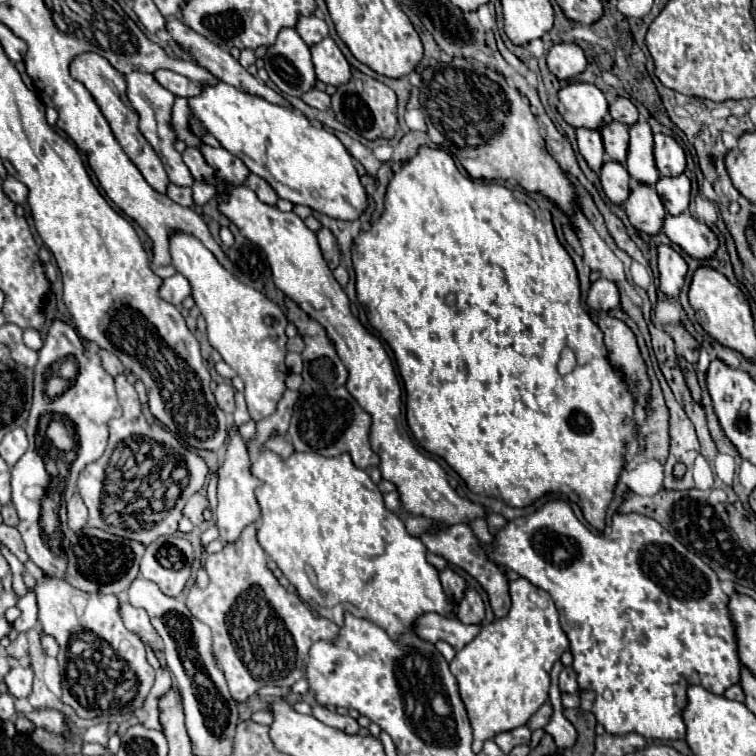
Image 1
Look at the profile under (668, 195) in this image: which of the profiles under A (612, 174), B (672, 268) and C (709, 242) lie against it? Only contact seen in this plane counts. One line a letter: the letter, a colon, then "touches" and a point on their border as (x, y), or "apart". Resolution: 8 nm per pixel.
A: apart
B: apart
C: touches (677, 214)

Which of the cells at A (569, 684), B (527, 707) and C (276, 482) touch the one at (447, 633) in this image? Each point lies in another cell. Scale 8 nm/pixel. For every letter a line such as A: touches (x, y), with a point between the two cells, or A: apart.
A: apart
B: touches (471, 640)
C: touches (429, 612)

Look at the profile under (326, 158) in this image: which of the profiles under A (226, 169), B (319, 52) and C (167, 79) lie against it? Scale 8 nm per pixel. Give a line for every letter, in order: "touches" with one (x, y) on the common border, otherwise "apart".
A: touches (236, 156)
B: apart
C: touches (197, 92)

